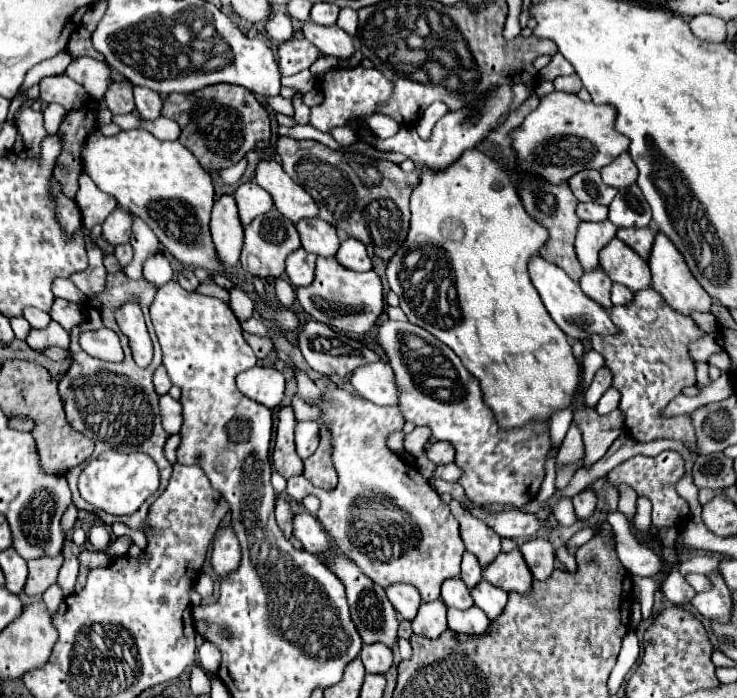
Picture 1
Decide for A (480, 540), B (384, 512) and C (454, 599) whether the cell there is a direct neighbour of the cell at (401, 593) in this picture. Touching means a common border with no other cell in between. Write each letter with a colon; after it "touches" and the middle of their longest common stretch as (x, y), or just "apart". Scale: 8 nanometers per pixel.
A: apart
B: touches (410, 585)
C: apart

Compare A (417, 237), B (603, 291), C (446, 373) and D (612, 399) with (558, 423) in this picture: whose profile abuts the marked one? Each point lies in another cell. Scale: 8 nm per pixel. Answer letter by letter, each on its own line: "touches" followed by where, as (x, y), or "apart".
A: touches (558, 411)
B: apart
C: touches (549, 437)
D: apart

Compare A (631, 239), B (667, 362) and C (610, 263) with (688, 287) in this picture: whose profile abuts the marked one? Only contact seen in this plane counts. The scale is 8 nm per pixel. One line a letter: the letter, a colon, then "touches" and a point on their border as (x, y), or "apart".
A: touches (652, 245)
B: touches (668, 304)
C: touches (650, 273)

